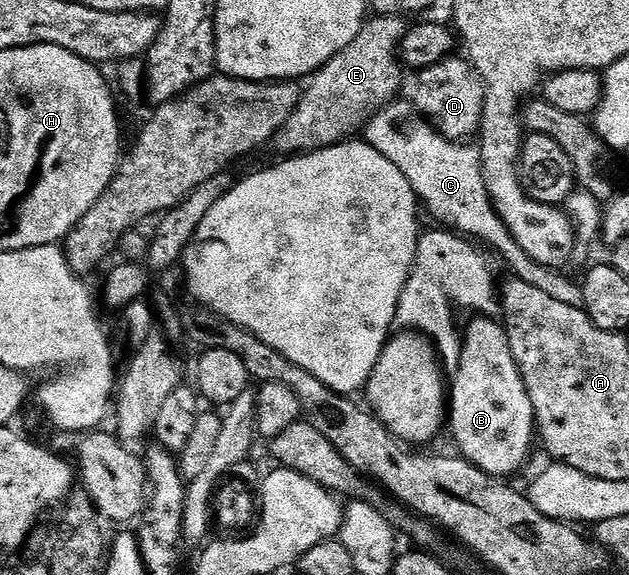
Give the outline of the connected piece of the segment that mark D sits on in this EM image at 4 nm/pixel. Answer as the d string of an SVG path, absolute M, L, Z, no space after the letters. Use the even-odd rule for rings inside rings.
M447 57L440 60L436 65L417 72L418 84L414 87L412 103L417 108L418 114L429 120L431 126L446 140L466 141L469 135L479 130L482 125L482 110L486 107L486 88L482 86L482 79L476 73L470 60L465 57Z

